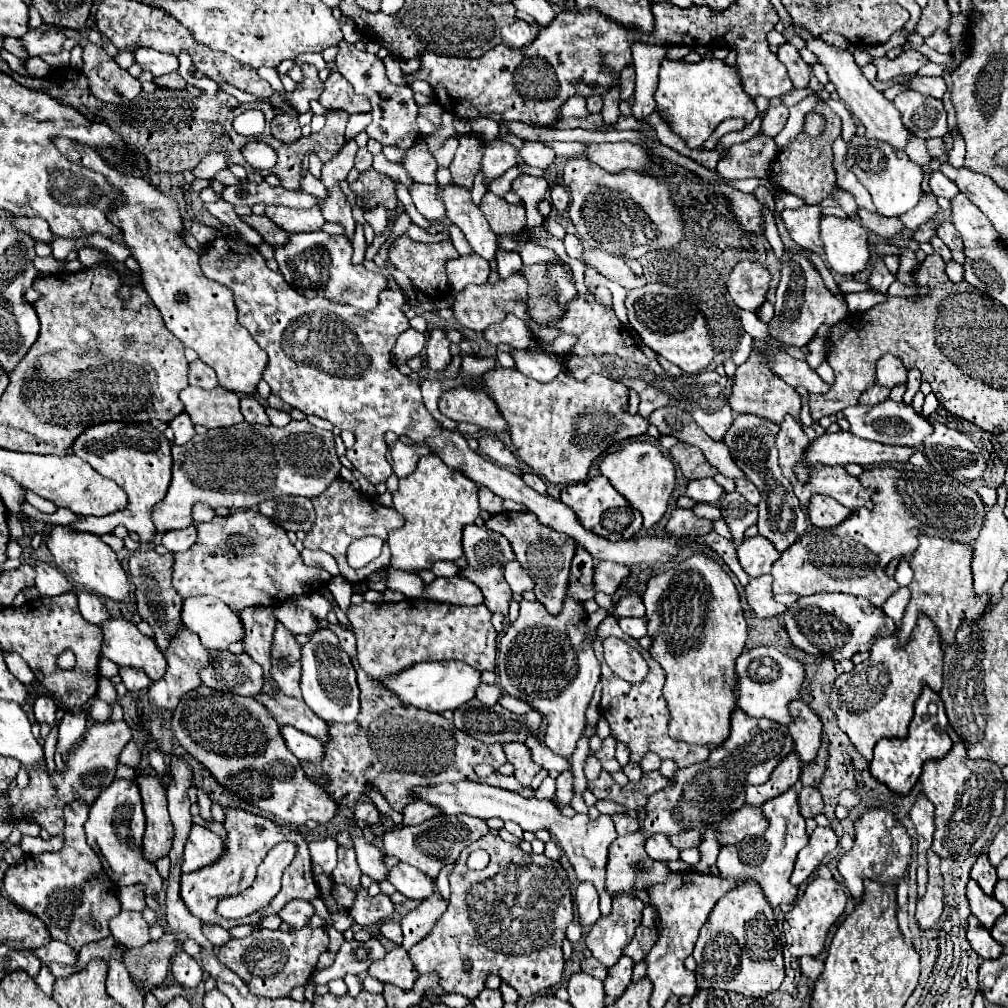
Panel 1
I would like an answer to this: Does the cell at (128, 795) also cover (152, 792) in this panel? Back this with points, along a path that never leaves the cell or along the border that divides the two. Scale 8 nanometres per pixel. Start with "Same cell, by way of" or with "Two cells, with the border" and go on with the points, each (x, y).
Two cells, with the border (136, 779), (137, 784), (140, 788), (144, 813), (146, 816), (146, 830), (142, 839), (142, 853), (143, 856), (151, 864), (155, 865)

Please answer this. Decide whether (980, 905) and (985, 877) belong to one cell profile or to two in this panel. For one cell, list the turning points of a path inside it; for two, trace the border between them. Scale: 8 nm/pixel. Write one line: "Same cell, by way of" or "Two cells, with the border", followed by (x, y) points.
Two cells, with the border (970, 879), (975, 880), (985, 891), (985, 894), (993, 895)

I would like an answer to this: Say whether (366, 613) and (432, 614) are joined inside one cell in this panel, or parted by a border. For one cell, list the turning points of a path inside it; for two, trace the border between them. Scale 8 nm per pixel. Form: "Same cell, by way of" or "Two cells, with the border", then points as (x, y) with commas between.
Same cell, by way of (433, 618)

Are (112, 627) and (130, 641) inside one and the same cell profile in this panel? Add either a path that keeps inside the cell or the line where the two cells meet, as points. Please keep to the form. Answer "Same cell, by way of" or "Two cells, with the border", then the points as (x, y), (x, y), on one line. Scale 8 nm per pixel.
Same cell, by way of (122, 635)

